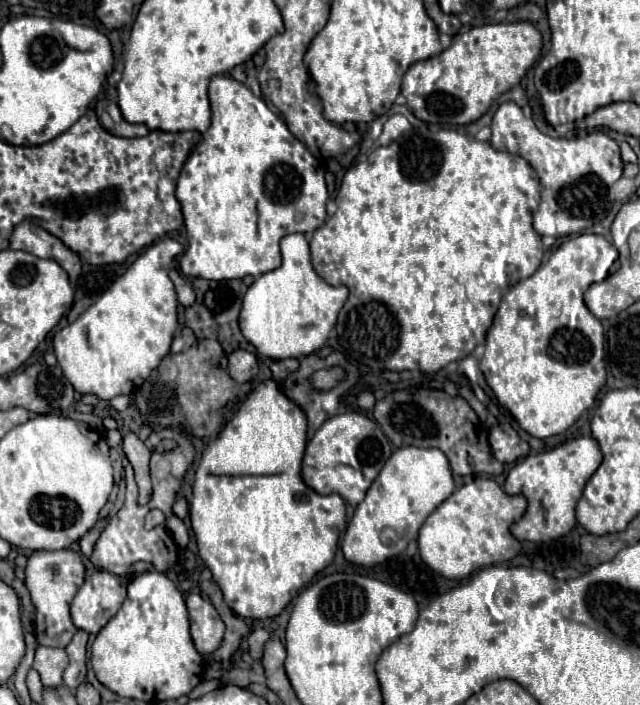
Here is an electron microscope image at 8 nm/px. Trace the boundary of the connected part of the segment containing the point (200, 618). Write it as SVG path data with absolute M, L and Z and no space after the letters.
M190 594L186 598L188 614L190 614L190 634L194 646L200 654L212 654L218 650L224 638L224 622L207 598L200 594Z

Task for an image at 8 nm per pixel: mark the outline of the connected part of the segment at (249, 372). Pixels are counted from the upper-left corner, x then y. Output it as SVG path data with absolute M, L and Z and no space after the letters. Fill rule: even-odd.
M234 350L234 352L228 356L228 372L230 372L230 376L232 376L236 382L240 382L240 384L254 380L256 374L258 374L256 354L246 352L246 350Z

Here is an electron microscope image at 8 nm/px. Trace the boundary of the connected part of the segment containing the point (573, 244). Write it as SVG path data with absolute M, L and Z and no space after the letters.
M580 234L562 242L552 256L526 280L512 286L488 330L486 352L480 370L498 402L510 410L522 430L536 438L548 438L568 430L584 410L592 408L598 390L606 382L604 330L600 320L586 308L582 296L592 282L600 282L620 268L618 250L600 234Z

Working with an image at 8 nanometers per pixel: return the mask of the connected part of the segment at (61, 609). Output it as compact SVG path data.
M36 550L28 556L24 582L32 596L32 604L36 608L34 624L36 624L38 644L64 648L72 640L72 634L76 634L76 626L70 618L70 602L84 582L84 572L86 568L82 564L82 558L74 550L58 550L58 552Z

